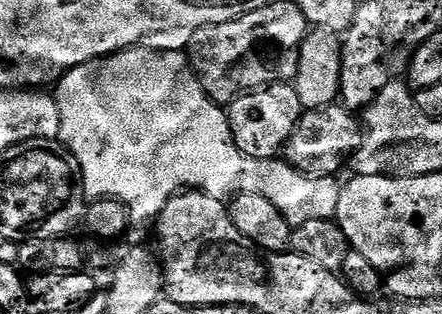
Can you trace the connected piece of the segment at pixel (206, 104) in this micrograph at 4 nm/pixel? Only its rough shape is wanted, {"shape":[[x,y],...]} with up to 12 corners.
{"shape":[[184,53],[56,83],[86,199],[144,243],[186,188],[337,217],[342,183],[239,152]]}

